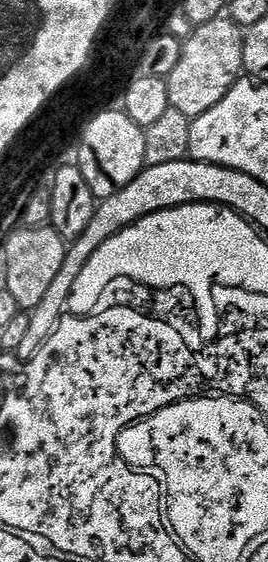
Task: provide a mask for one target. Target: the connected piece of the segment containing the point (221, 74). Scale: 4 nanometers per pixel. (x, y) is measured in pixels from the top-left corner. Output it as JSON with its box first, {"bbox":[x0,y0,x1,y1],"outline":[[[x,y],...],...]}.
{"bbox":[166,17,244,121],"outline":[[[220,17],[209,21],[209,25],[194,28],[188,39],[182,40],[181,61],[173,68],[173,73],[166,77],[170,110],[184,115],[187,121],[209,113],[234,83],[239,82],[244,74],[243,37],[244,28],[238,27],[229,17]]]}

